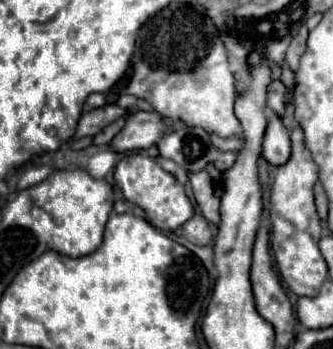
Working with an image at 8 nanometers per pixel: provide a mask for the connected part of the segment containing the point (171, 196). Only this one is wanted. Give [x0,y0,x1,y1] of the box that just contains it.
[115,154,195,232]

